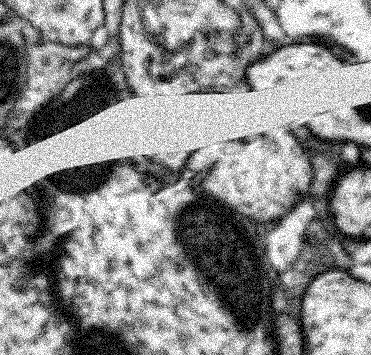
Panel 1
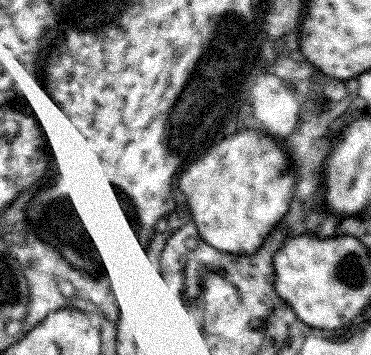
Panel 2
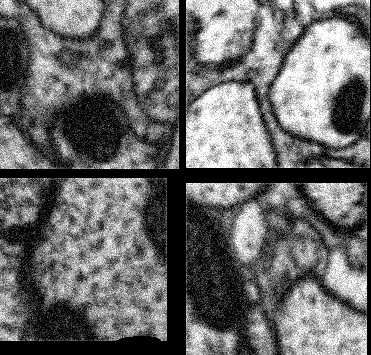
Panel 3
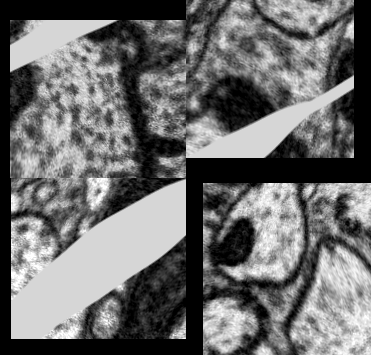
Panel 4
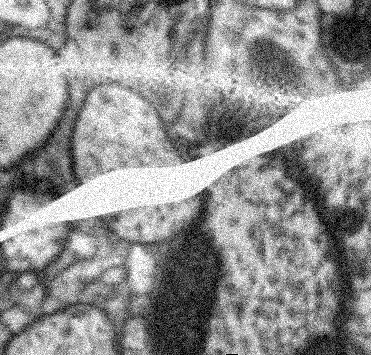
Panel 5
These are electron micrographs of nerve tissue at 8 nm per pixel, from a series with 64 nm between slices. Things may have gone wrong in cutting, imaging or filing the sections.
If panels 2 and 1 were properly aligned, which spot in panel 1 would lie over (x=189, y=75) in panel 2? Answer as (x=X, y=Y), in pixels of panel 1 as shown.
(x=206, y=285)

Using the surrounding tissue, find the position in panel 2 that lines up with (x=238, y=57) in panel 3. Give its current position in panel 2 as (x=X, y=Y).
(x=229, y=273)

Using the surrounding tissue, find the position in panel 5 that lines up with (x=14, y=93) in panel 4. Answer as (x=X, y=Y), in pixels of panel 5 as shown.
(x=205, y=266)

